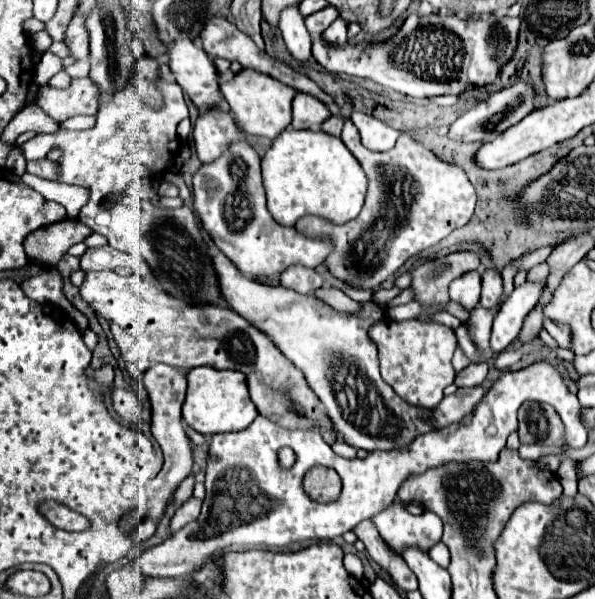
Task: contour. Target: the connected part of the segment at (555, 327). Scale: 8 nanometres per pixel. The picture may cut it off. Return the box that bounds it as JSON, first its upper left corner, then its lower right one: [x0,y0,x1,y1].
[545,320,571,350]

